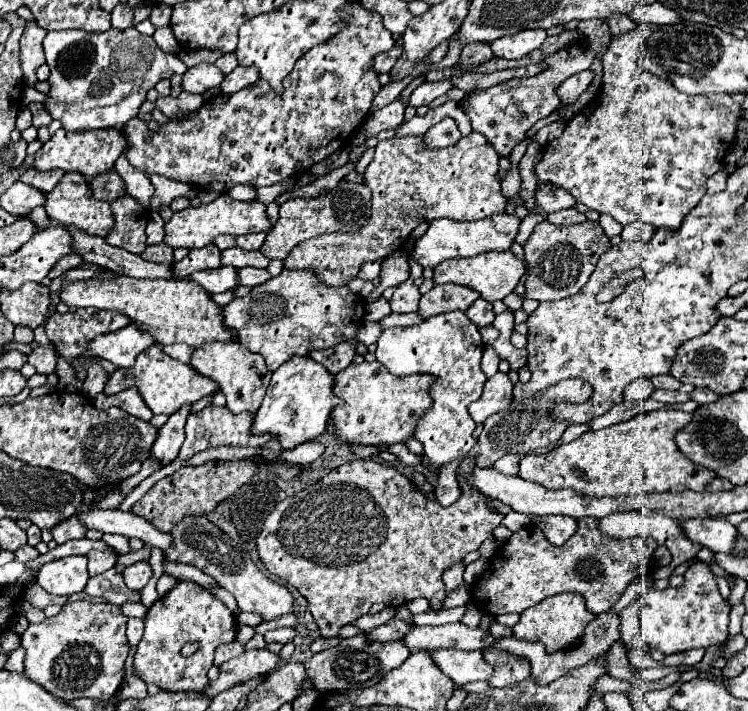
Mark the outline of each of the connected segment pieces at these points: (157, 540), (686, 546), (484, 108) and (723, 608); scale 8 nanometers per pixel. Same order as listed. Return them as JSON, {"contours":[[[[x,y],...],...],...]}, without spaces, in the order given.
{"contours":[[[[93,509],[93,511],[77,511],[75,517],[87,527],[97,529],[101,533],[117,533],[125,537],[137,537],[149,547],[167,549],[173,539],[169,533],[161,533],[143,517],[133,515],[131,511],[119,509]]],[[[645,511],[613,513],[613,515],[601,519],[599,529],[601,529],[605,535],[609,535],[609,537],[617,537],[617,539],[627,539],[627,537],[645,535],[645,537],[653,537],[659,545],[665,545],[665,547],[671,551],[671,557],[673,557],[673,559],[671,559],[671,565],[669,565],[669,567],[661,567],[659,571],[655,571],[655,577],[663,577],[663,579],[667,579],[667,577],[673,573],[673,569],[675,569],[677,565],[685,563],[687,559],[693,559],[693,557],[699,553],[699,549],[701,549],[701,545],[689,541],[689,539],[681,533],[681,529],[677,527],[677,523],[675,523],[673,519],[663,517],[661,513],[653,513],[653,511],[647,511],[647,513],[645,513]]],[[[577,41],[577,45],[573,45],[571,51],[567,47],[567,49],[553,53],[551,57],[547,57],[545,59],[547,71],[543,71],[535,77],[529,77],[529,79],[525,79],[525,77],[511,79],[511,81],[505,81],[491,89],[473,91],[461,101],[461,107],[467,113],[467,117],[471,119],[473,131],[485,135],[485,139],[493,145],[493,149],[499,153],[499,157],[509,157],[513,147],[519,145],[523,139],[527,139],[527,131],[539,119],[551,115],[553,111],[557,111],[561,107],[561,99],[555,93],[557,87],[561,85],[561,81],[565,81],[567,77],[571,77],[577,71],[589,69],[593,59],[595,59],[595,53],[589,47],[585,47],[583,41]]],[[[695,563],[685,571],[685,583],[681,587],[667,587],[665,591],[649,589],[643,595],[643,607],[639,611],[639,629],[651,649],[659,649],[665,655],[685,649],[719,645],[727,637],[729,607],[719,595],[715,575],[705,563]]]]}

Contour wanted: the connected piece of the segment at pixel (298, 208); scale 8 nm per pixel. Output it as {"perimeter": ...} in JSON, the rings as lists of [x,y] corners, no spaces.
{"perimeter":[[[339,181],[335,189],[331,189],[327,195],[315,197],[315,199],[289,199],[279,209],[279,221],[275,227],[267,233],[267,239],[261,247],[261,253],[269,259],[285,259],[289,251],[311,237],[323,235],[323,233],[335,233],[335,231],[357,231],[367,225],[371,213],[371,189],[367,185],[351,183],[351,181]]]}

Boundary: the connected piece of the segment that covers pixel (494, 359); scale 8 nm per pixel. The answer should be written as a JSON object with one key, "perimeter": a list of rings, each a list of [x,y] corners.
{"perimeter":[[[485,347],[485,351],[483,351],[483,359],[481,359],[481,369],[483,369],[483,373],[487,375],[487,377],[493,377],[495,373],[497,373],[497,365],[499,365],[499,357],[497,357],[497,353],[493,351],[493,347]]]}

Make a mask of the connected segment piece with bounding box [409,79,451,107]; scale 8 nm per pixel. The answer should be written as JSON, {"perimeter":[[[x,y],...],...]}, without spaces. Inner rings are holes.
{"perimeter":[[[423,81],[409,97],[409,105],[413,107],[421,107],[421,105],[429,105],[433,99],[441,97],[443,93],[447,93],[451,89],[451,81],[435,81],[435,83],[429,83],[429,81]]]}

